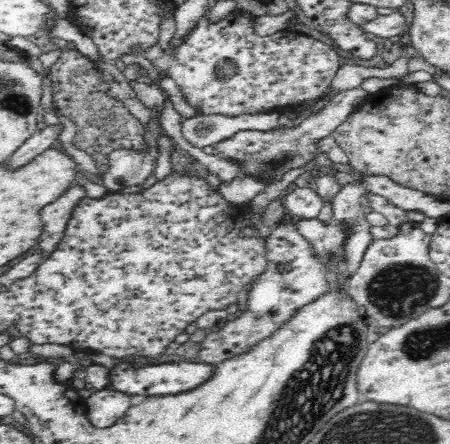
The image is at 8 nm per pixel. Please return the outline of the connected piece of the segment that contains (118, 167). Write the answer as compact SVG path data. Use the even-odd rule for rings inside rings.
M147 106L146 108L152 112L149 122L151 125L146 126L146 129L149 129L149 149L144 154L134 150L114 150L109 154L109 167L102 171L102 186L109 193L119 192L129 186L140 186L154 173L155 159L158 156L156 139L164 131L160 128L160 110Z

